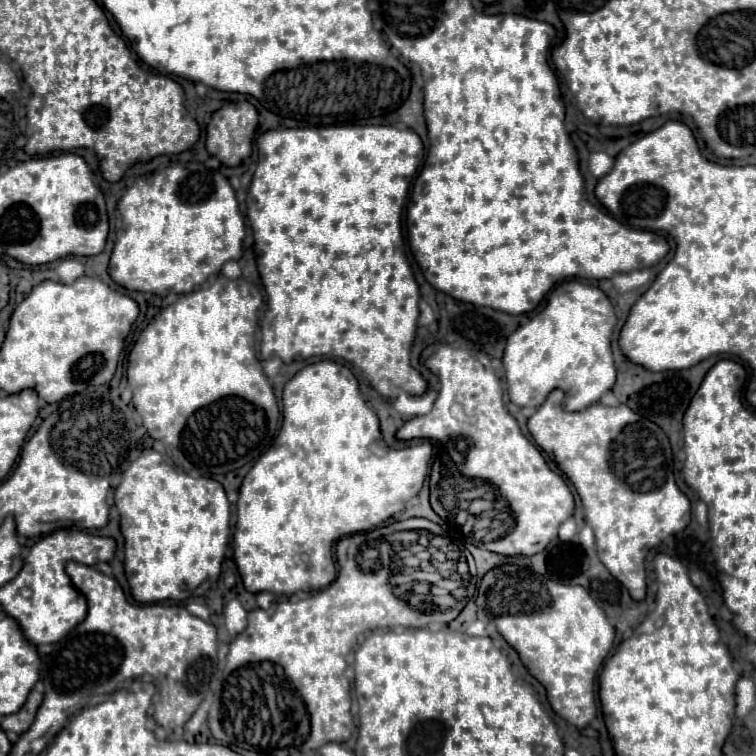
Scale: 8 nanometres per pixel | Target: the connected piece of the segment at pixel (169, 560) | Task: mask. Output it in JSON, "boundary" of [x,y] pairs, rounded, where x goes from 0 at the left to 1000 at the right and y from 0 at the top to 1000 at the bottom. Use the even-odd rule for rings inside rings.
{"boundary":[[[204,594],[172,612],[164,623],[159,642],[151,649],[151,665],[159,676],[159,705],[164,708],[164,758],[172,784],[183,798],[204,798],[230,792],[238,795],[241,784],[254,784],[267,769],[288,766],[296,726],[304,710],[304,665],[288,636],[279,631],[259,631],[259,626],[230,623],[214,610]]]}

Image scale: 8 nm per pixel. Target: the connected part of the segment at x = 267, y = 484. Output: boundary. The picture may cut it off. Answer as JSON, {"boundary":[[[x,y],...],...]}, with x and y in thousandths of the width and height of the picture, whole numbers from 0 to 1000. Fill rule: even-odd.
{"boundary":[[[421,478],[421,480],[410,480],[405,483],[399,491],[394,491],[378,509],[373,517],[373,565],[370,573],[362,583],[362,589],[339,610],[339,615],[325,626],[320,642],[317,642],[317,657],[312,665],[312,700],[310,700],[310,742],[315,750],[315,758],[320,763],[320,771],[328,782],[357,782],[365,787],[376,787],[384,790],[394,782],[421,782],[426,776],[431,776],[434,771],[442,769],[444,763],[444,747],[439,742],[439,721],[442,716],[447,716],[450,710],[460,708],[460,705],[479,705],[479,702],[489,702],[503,692],[511,692],[521,679],[534,673],[534,663],[545,660],[553,655],[561,631],[566,626],[566,610],[571,602],[571,591],[569,586],[553,586],[548,591],[534,591],[534,594],[513,594],[503,578],[503,565],[500,565],[500,552],[497,546],[484,536],[484,530],[476,522],[474,515],[474,504],[466,496],[466,491],[444,478]]]}

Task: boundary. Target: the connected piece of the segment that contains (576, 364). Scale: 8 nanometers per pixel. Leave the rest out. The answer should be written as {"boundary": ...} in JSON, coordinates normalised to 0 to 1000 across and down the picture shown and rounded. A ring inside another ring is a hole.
{"boundary":[[[765,372],[735,377],[720,409],[672,446],[664,472],[672,528],[685,538],[714,538],[722,522],[738,512],[746,517],[749,544],[770,544],[788,533],[815,504],[807,462],[812,427],[810,401],[794,382]]]}

